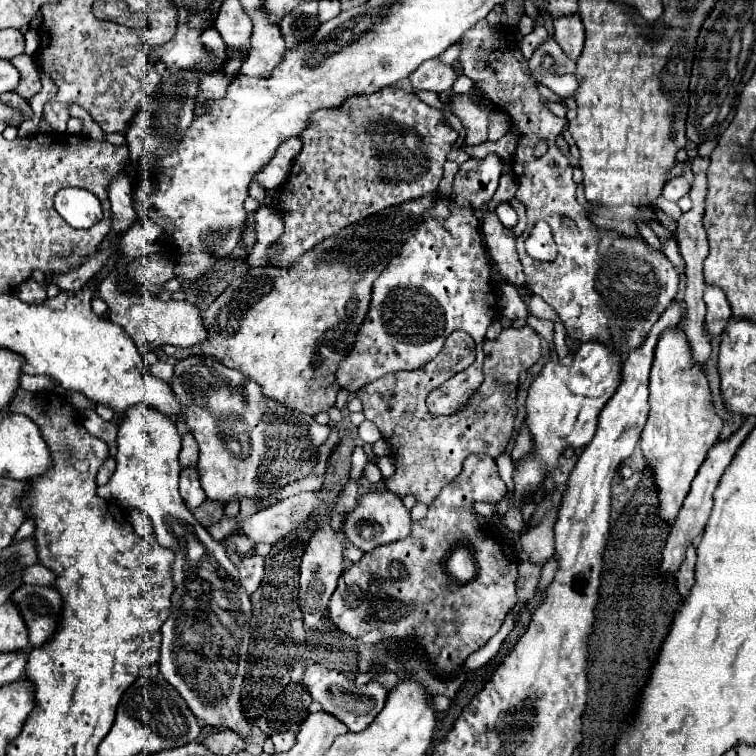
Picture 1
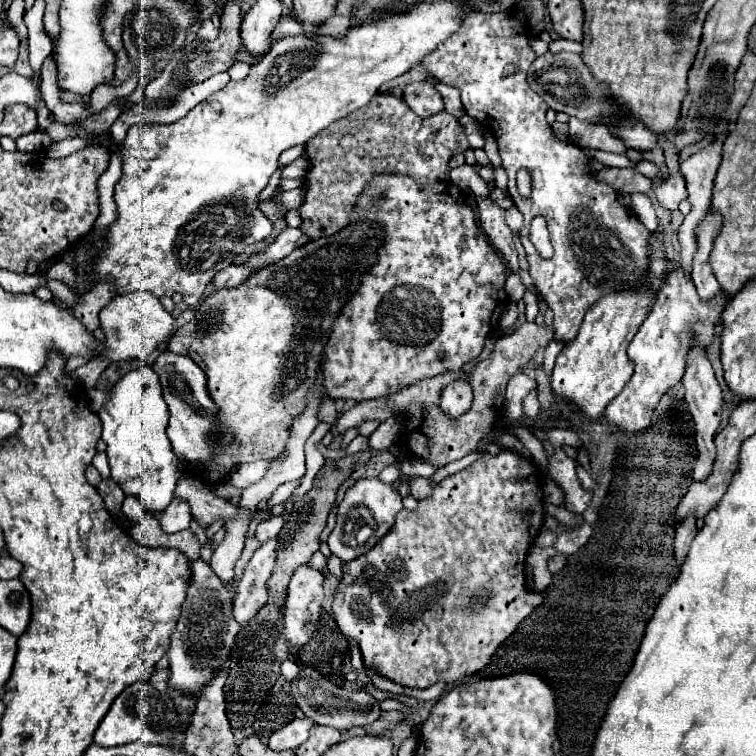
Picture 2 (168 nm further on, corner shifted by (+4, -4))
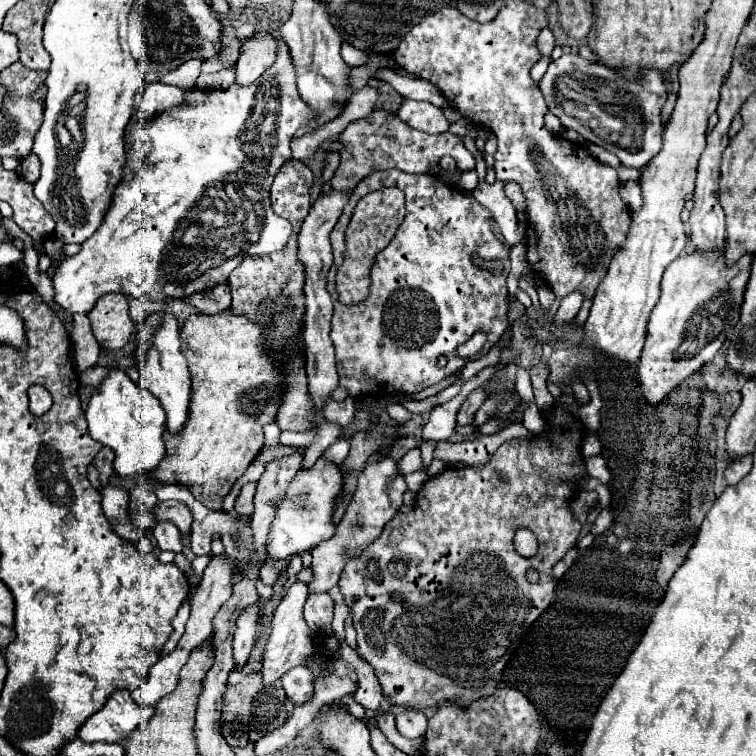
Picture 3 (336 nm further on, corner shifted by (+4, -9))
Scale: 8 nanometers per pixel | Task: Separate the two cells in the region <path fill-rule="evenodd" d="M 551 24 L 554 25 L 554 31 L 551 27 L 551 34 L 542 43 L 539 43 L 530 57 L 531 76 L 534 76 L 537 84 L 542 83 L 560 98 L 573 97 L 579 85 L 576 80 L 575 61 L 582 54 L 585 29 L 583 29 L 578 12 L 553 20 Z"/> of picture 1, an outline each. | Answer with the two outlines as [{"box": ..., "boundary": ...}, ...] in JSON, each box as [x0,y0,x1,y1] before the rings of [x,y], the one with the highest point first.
[{"box":[551,13,585,62],"boundary":[[[579,13],[558,18],[551,21],[551,24],[554,25],[554,31],[551,27],[553,39],[560,45],[563,53],[575,62],[582,54],[585,40],[585,29],[583,29]]]},{"box":[529,34,578,98],"boundary":[[[550,34],[532,53],[529,66],[537,84],[542,83],[560,98],[573,97],[578,87],[576,62],[563,53]]]}]

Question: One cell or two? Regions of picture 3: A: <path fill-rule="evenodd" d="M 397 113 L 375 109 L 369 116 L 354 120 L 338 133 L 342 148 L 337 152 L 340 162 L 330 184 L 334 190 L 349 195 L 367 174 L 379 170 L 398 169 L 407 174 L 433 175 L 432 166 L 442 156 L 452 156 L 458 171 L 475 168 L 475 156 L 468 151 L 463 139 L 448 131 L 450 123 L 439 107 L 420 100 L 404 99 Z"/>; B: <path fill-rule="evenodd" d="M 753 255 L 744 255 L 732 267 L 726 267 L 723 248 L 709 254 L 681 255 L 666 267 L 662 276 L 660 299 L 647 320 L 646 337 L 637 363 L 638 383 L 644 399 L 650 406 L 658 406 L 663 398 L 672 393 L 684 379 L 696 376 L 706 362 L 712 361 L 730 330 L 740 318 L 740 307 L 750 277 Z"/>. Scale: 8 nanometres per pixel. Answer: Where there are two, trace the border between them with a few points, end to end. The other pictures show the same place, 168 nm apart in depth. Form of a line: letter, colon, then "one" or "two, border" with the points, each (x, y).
A: two, border (397, 112), (397, 115), (403, 121), (416, 129), (430, 134), (447, 131)
B: one

